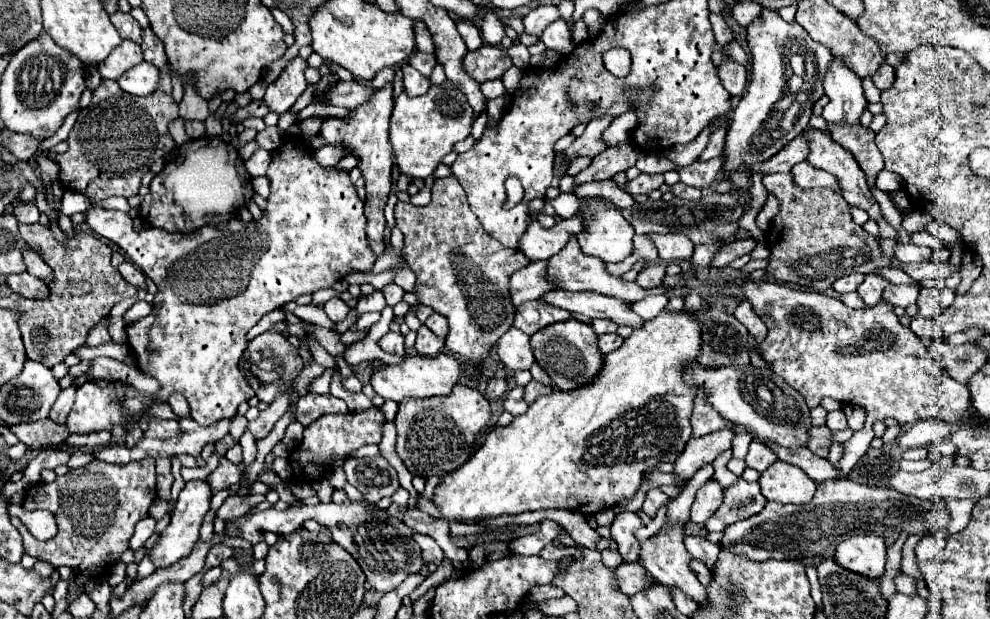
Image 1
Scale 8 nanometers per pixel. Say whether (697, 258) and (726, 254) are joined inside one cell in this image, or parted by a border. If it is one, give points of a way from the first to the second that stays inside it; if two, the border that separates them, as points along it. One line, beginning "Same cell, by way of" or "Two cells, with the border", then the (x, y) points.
Two cells, with the border (709, 268), (709, 264), (712, 261), (712, 258), (714, 258), (718, 250), (720, 250), (720, 248), (722, 248), (722, 246), (724, 246), (726, 242)

